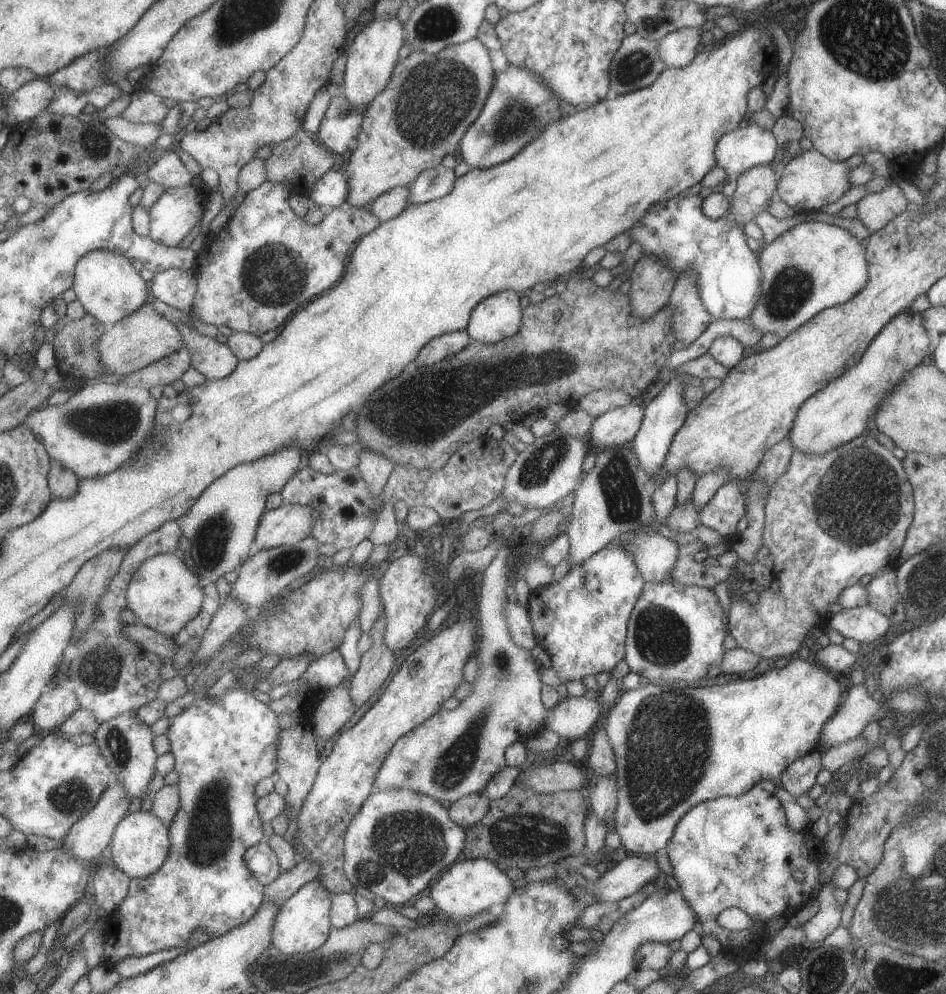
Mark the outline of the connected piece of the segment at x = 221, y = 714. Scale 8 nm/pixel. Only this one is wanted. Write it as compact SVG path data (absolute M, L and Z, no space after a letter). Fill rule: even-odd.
M253 667L245 668L240 671L235 671L235 678L237 686L233 688L233 690L229 690L225 694L209 694L210 697L199 698L196 702L193 702L192 706L189 706L184 712L181 712L181 715L171 717L169 720L170 726L166 736L170 740L172 746L171 753L176 757L175 770L177 770L180 775L180 784L178 786L182 801L180 812L177 814L175 821L169 826L171 842L170 856L167 858L166 864L158 872L155 872L155 875L149 876L144 880L133 879L130 885L129 895L125 898L125 901L113 915L108 916L105 921L107 927L104 928L106 931L103 942L104 952L102 961L99 963L103 966L114 969L115 965L119 964L120 961L130 957L148 956L149 954L168 949L187 947L190 943L191 936L194 935L194 931L199 928L204 929L213 937L224 936L232 932L235 928L250 922L253 916L260 912L264 904L266 888L247 867L245 856L249 848L252 848L258 843L267 842L266 833L264 832L265 823L258 812L259 798L257 797L256 789L265 778L270 777L271 774L277 773L278 751L280 746L280 721L278 714L268 706L268 703L255 698L255 690L257 690L259 680L262 680L262 678L265 679L265 674L263 674L263 672L259 673L259 670Z

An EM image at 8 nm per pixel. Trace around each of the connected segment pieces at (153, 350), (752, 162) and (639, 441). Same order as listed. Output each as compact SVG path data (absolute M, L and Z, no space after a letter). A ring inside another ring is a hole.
M145 304L132 316L108 327L105 334L98 342L100 360L104 370L109 374L115 374L118 379L141 371L143 368L180 352L186 346L186 341L180 329L174 322L169 322L165 316L161 316L153 304Z
M753 124L747 128L736 127L725 134L715 144L714 158L717 167L735 178L752 167L770 165L775 150L777 144L770 130Z
M674 371L669 383L664 386L661 392L647 406L643 407L644 416L641 425L635 437L631 440L631 447L636 455L640 470L653 481L658 478L672 439L675 437L677 430L684 424L688 414L681 397L681 380L683 375L688 374Z

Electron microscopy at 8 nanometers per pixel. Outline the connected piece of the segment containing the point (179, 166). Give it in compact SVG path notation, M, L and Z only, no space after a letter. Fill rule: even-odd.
M177 147L164 151L163 156L146 168L146 177L167 189L185 187L193 182L193 174L187 170L187 166L181 162Z

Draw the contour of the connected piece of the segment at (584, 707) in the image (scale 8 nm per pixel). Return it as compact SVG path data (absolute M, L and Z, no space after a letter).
M506 543L497 551L491 564L480 575L481 588L478 598L478 622L482 625L482 634L478 638L478 650L475 658L478 660L479 676L472 685L470 695L459 702L453 710L441 710L424 724L404 735L390 753L386 764L376 779L377 791L381 789L410 789L442 802L458 802L467 795L483 792L491 780L507 766L507 750L515 742L525 740L542 727L549 728L559 734L565 743L583 739L589 733L591 726L601 717L601 706L598 696L595 700L581 697L565 697L555 708L547 709L542 702L542 687L540 667L529 650L520 648L511 637L509 625L506 622L506 605L513 599L511 592L512 580L508 576L508 565L511 562L511 548Z

